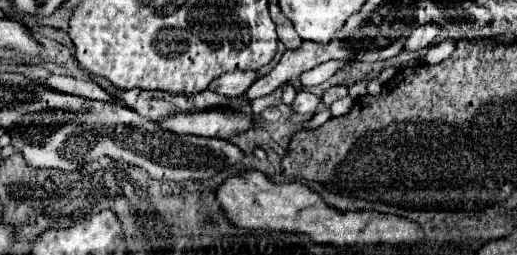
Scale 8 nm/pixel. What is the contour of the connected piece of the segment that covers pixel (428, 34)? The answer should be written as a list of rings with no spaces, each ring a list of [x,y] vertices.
[[[423,23],[423,25],[417,25],[409,35],[407,35],[407,41],[405,41],[405,51],[419,51],[419,49],[425,49],[429,47],[437,35],[439,35],[441,27],[437,23]]]

